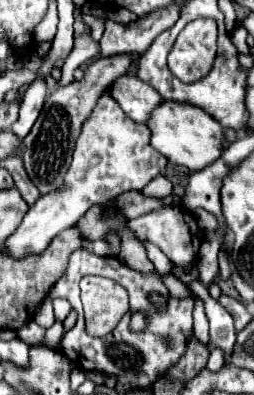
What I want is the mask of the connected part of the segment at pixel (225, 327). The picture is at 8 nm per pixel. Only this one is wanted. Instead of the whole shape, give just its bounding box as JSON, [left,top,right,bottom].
[191,280,235,366]

